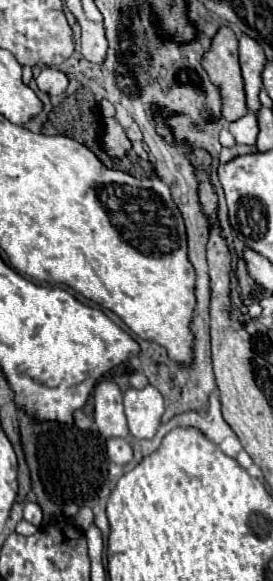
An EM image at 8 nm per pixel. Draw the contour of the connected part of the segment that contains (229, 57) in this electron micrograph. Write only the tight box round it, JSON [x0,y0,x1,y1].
[204,28,248,122]

